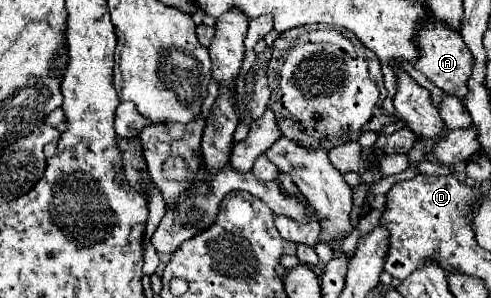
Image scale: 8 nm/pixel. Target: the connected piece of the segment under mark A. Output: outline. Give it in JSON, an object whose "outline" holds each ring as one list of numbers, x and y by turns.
{"outline":[[429,18,427,22,421,24,423,28,419,28,417,32,417,46,419,46,419,58,415,62,415,68,421,70,437,88,463,98,467,94,467,80,471,78,471,70,473,70,473,54,469,52,469,48,463,44,463,38,459,36,459,32,453,32,451,28,447,28,447,24]]}

